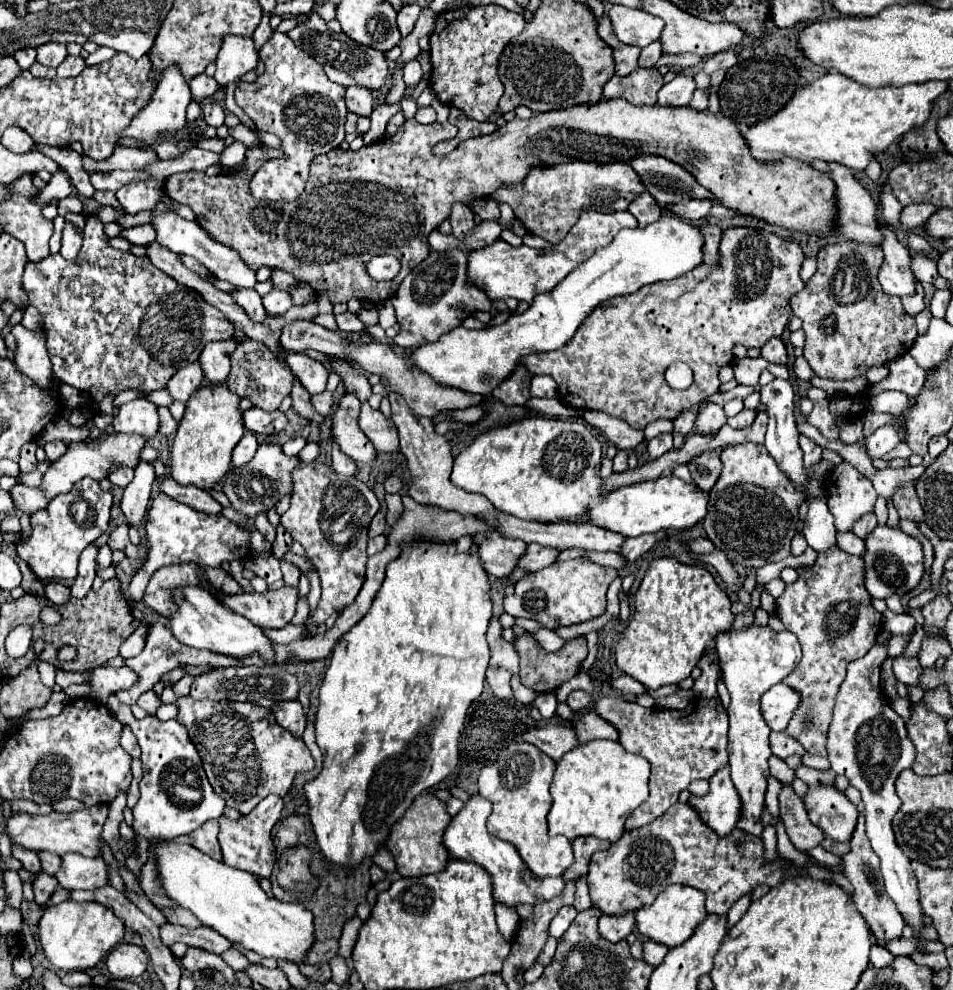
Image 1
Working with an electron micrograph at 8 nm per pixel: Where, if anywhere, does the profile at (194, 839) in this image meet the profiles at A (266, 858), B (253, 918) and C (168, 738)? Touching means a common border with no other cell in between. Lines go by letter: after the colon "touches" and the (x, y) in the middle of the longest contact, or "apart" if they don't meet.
A: touches (218, 841)
B: touches (194, 848)
C: touches (193, 830)

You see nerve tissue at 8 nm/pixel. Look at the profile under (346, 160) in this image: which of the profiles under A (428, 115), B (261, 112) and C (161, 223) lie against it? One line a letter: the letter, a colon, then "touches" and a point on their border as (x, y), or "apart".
A: touches (422, 123)
B: touches (304, 185)
C: touches (225, 245)

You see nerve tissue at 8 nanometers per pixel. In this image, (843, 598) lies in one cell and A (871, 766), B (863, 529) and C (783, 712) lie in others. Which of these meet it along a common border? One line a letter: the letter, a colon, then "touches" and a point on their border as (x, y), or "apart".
A: touches (836, 695)
B: apart
C: touches (798, 705)

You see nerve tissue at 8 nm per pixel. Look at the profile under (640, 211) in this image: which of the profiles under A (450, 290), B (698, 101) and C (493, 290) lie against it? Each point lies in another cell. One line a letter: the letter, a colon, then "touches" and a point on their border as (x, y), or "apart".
A: apart
B: apart
C: touches (633, 216)

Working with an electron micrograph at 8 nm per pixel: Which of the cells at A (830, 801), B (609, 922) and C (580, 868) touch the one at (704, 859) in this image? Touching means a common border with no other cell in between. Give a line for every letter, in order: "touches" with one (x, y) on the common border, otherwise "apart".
A: apart
B: touches (618, 915)
C: touches (592, 855)

